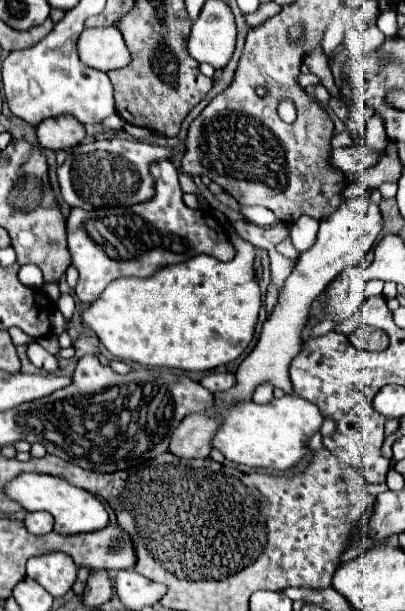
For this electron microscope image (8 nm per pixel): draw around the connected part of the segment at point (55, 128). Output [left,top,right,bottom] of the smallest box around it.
[37,114,85,150]

